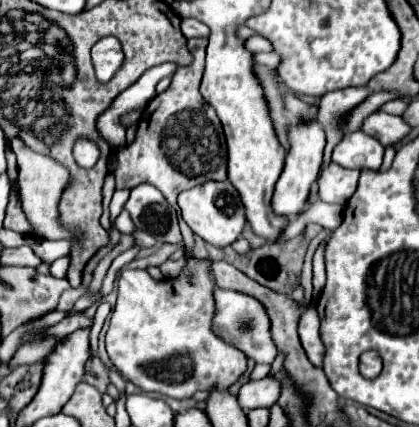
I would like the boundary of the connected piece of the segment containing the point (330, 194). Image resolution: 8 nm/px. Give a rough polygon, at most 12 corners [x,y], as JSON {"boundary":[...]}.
{"boundary":[[330,164],[318,180],[318,198],[344,206],[360,170]]}

